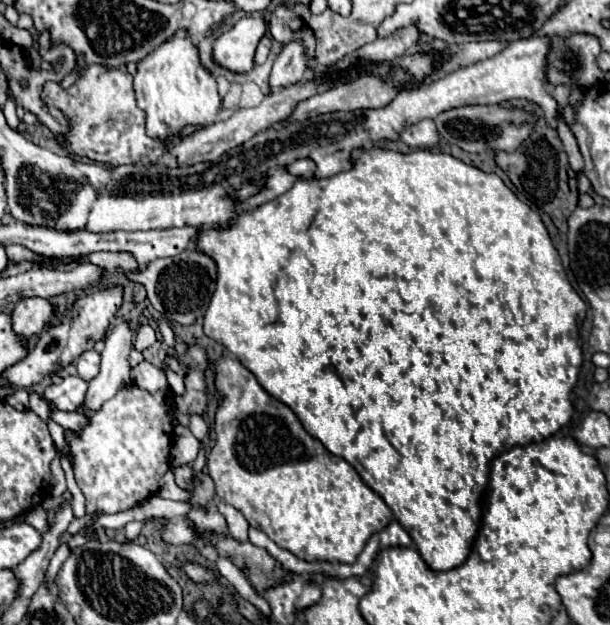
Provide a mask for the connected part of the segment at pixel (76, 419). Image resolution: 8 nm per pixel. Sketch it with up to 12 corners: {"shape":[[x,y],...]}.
{"shape":[[49,403],[53,421],[63,429],[79,431],[87,425],[81,413],[57,411]]}

